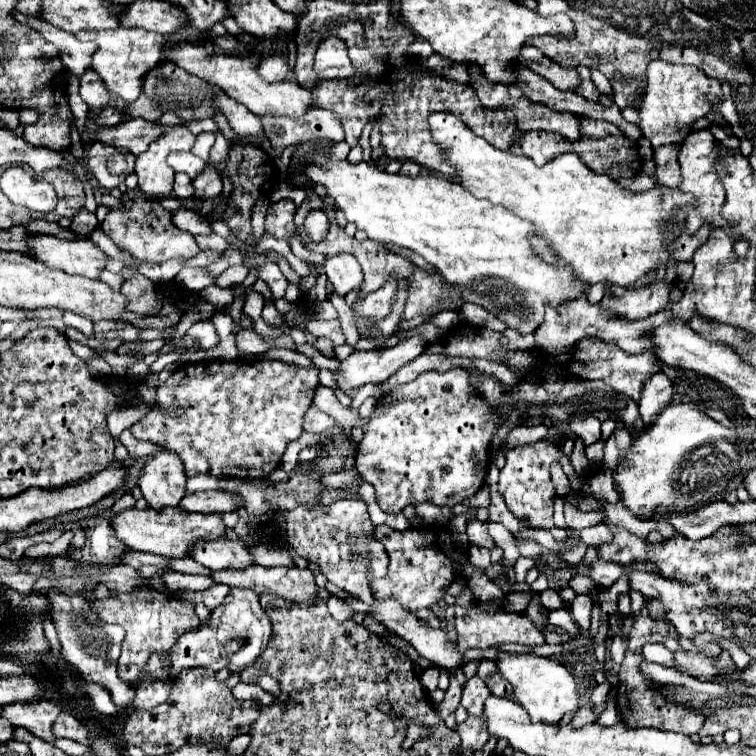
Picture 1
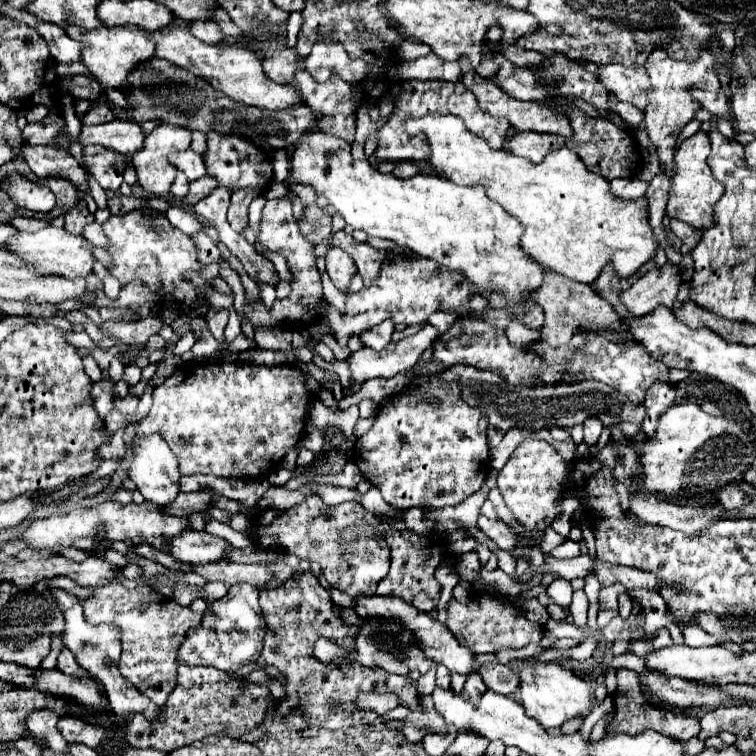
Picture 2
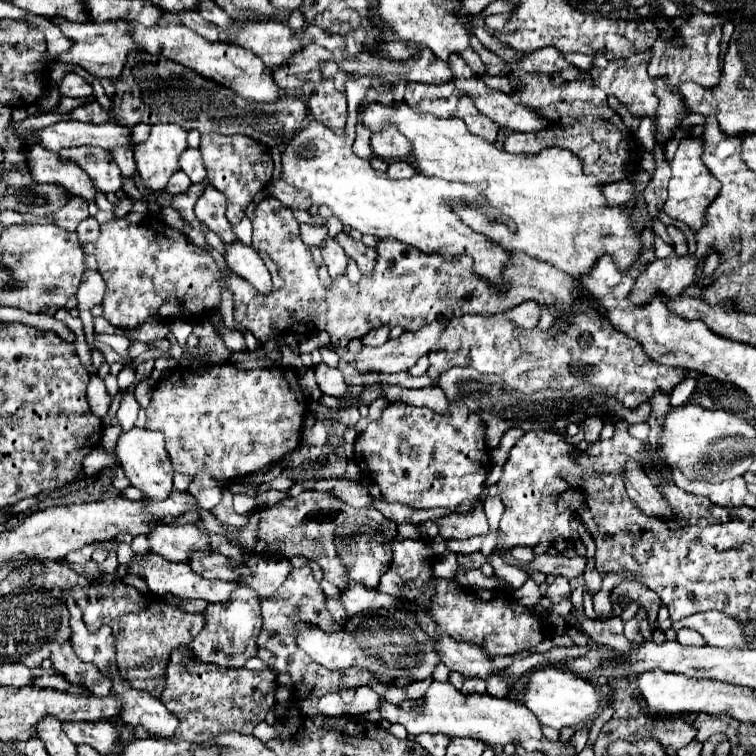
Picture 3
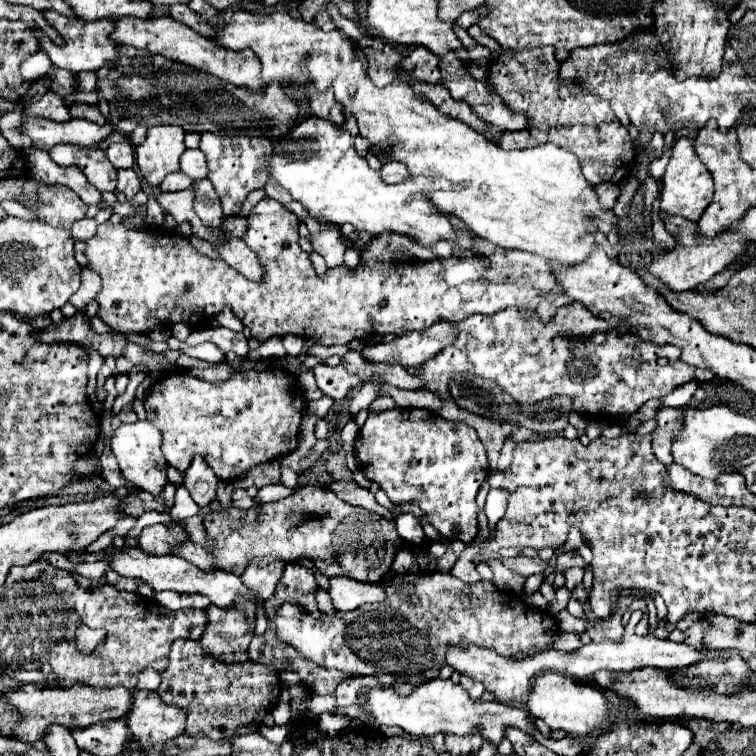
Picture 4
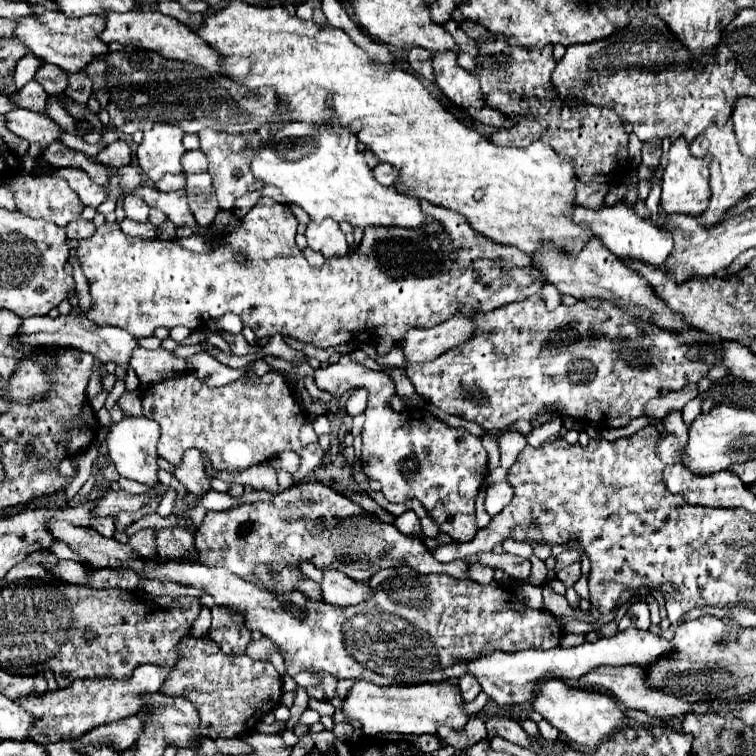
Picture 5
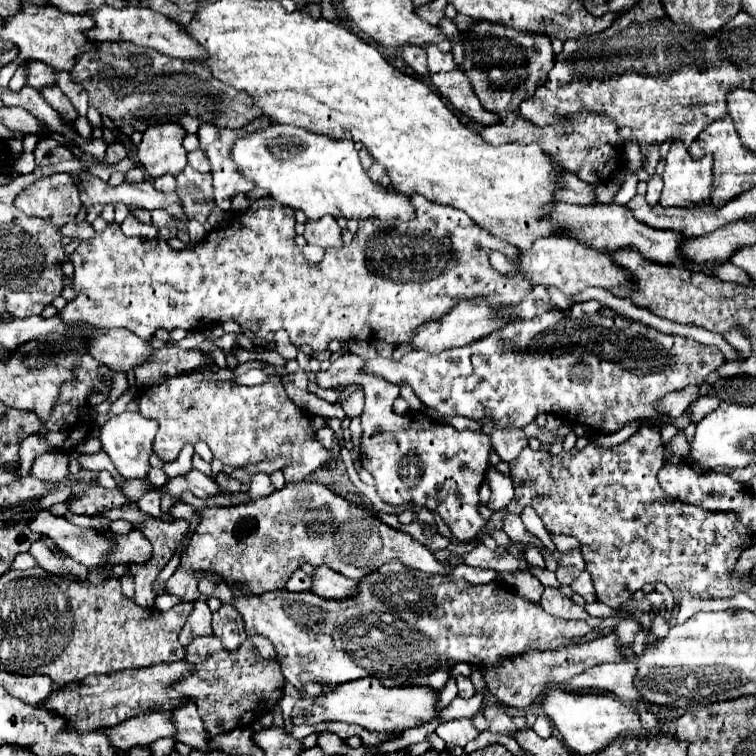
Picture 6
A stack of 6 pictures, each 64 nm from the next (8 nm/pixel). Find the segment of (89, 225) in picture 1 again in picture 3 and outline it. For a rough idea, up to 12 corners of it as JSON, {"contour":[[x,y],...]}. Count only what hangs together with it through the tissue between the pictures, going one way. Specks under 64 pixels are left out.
{"contour":[[70,196],[54,212],[56,226],[74,232],[88,218],[88,202]]}

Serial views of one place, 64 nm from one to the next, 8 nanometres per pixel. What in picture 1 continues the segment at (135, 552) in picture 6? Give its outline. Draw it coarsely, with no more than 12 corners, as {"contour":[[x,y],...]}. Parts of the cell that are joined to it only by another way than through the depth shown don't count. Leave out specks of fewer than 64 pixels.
{"contour":[[212,540],[192,548],[192,558],[212,570],[254,564],[242,540]]}

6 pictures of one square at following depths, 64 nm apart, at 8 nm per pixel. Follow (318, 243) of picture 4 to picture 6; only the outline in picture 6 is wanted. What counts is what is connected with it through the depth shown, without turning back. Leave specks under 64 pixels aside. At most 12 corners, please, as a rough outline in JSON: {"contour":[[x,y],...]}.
{"contour":[[332,216],[308,220],[304,238],[324,250],[342,246]]}

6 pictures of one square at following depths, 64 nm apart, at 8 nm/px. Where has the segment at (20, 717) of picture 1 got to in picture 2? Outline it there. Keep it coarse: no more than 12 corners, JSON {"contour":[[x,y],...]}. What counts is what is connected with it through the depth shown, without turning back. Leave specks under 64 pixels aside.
{"contour":[[52,710],[28,714],[28,730],[54,752],[68,752]]}

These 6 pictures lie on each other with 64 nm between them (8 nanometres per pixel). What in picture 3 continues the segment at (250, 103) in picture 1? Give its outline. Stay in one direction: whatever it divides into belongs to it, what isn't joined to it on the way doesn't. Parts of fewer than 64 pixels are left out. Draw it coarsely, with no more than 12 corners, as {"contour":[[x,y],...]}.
{"contour":[[134,24],[132,38],[246,100],[284,92],[242,46],[182,24]]}

